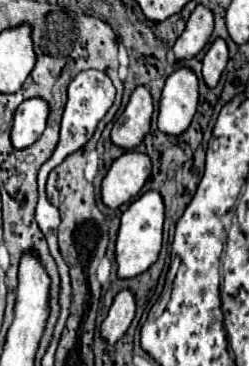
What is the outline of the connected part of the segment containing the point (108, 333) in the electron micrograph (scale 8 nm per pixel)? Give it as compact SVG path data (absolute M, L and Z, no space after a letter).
M120 290L110 306L110 312L106 316L106 320L102 322L102 336L114 344L118 342L128 326L132 324L134 320L134 314L136 314L136 298L134 298L134 292L132 290Z

